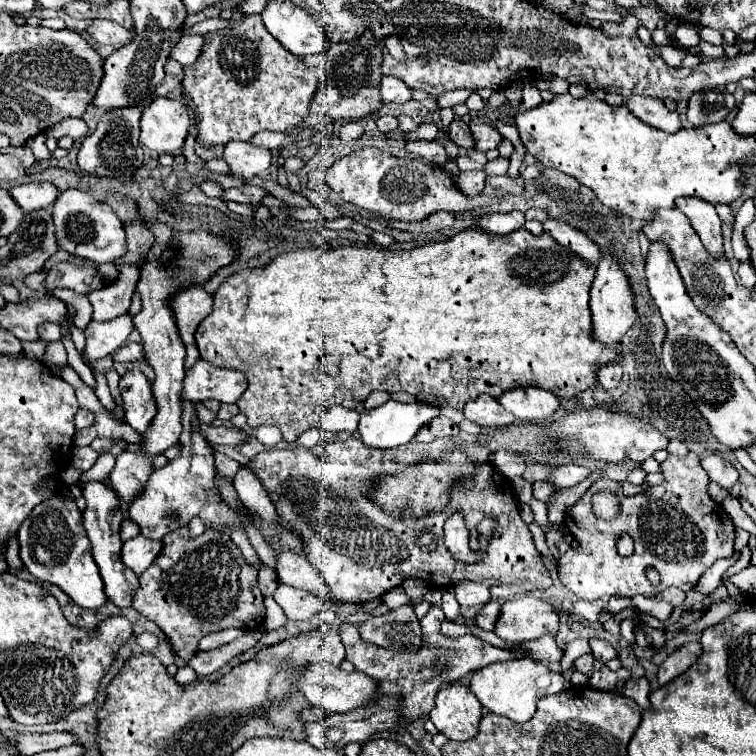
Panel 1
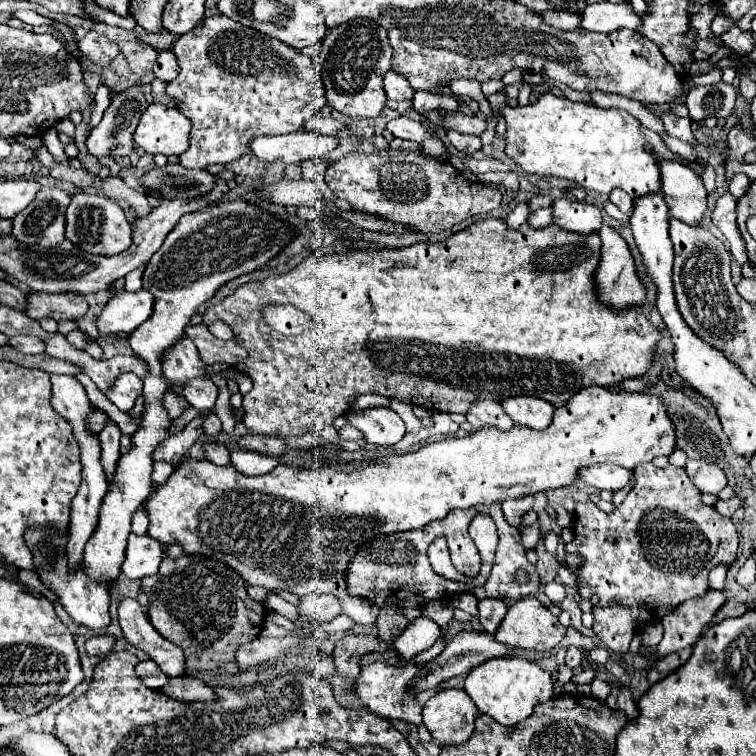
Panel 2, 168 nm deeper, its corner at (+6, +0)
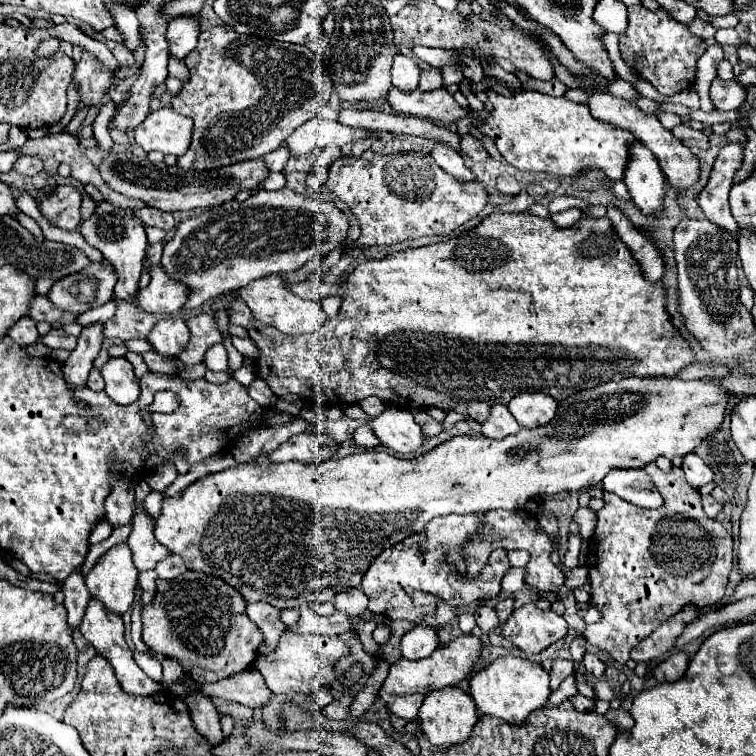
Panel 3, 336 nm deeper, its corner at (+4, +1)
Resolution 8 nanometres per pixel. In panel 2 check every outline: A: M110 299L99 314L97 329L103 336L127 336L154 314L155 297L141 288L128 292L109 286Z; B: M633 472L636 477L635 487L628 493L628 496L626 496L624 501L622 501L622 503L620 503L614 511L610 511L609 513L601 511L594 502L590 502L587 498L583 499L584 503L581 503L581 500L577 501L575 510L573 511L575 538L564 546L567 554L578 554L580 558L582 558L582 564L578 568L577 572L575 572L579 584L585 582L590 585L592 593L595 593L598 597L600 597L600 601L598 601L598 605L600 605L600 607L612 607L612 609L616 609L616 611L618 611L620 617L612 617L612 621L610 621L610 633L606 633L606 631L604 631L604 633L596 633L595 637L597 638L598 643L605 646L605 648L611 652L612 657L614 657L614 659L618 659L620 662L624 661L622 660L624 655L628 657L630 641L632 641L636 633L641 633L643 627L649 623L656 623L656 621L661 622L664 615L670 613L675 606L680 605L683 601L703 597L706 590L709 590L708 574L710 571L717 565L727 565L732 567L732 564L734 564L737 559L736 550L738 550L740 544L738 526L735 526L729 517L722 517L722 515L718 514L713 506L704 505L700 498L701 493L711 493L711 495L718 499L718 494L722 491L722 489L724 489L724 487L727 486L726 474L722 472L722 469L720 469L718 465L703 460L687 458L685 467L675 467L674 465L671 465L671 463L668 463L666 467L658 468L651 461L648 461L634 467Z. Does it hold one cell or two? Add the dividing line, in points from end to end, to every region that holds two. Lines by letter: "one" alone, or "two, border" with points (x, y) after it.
A: one
B: two, border (685, 467), (685, 473), (701, 492)

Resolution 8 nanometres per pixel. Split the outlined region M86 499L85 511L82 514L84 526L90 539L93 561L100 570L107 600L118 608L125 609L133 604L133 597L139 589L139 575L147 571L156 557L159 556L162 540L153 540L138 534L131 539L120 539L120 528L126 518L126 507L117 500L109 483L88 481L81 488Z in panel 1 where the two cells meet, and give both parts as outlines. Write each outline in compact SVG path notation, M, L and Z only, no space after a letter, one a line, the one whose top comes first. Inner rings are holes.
M88 481L81 488L86 499L85 511L82 514L84 526L90 539L93 561L100 570L107 600L114 603L118 608L125 609L133 604L133 597L139 589L139 576L124 565L121 560L120 550L123 540L120 539L120 528L126 518L126 507L117 500L109 483L102 481Z
M138 534L131 539L123 540L120 550L121 560L137 576L147 571L156 557L159 556L162 540L153 540Z

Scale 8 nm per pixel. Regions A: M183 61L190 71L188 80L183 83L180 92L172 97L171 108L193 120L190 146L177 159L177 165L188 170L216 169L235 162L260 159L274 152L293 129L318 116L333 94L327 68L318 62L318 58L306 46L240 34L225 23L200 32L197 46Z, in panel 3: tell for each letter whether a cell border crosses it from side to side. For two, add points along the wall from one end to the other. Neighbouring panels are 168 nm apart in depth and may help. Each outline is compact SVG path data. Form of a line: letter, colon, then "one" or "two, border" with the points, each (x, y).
A: one

